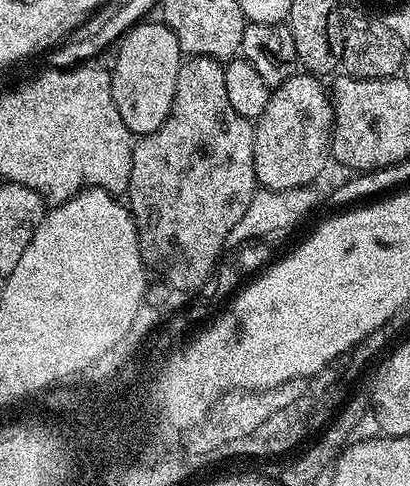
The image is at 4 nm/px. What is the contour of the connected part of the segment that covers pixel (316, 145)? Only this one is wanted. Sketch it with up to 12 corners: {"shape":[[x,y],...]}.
{"shape":[[294,72],[253,132],[266,190],[309,186],[331,158],[333,104]]}

